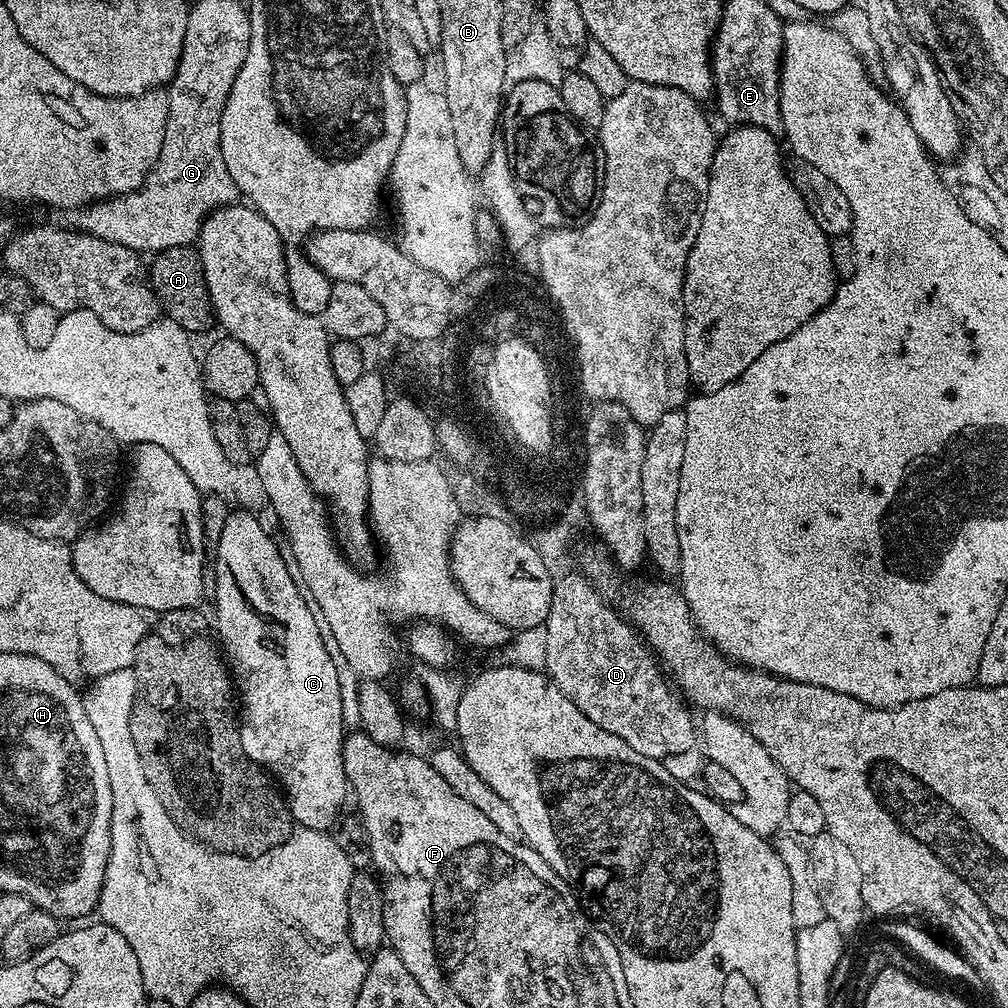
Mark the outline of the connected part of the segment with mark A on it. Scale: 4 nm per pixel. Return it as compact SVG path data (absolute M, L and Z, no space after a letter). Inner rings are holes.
M195 247L171 248L165 252L155 253L153 264L150 264L150 283L152 293L159 300L163 315L178 322L189 334L204 332L213 327L214 313L206 278L202 270L200 253Z

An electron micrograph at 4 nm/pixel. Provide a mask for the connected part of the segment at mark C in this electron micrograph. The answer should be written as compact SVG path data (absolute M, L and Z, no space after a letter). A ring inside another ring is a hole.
M247 510L233 511L226 518L226 524L222 529L222 536L218 541L216 553L214 555L214 563L217 570L217 594L214 599L214 605L216 605L216 620L214 616L214 628L216 624L217 630L220 631L221 641L219 640L219 643L222 645L223 651L226 653L226 660L227 663L230 665L230 672L231 675L234 677L235 687L238 689L238 704L239 707L242 709L242 719L239 721L240 741L242 742L242 750L255 762L255 764L258 764L261 768L267 770L278 781L279 787L282 789L283 795L288 801L288 809L292 811L293 821L295 821L295 823L299 825L299 827L309 828L310 830L318 830L319 832L328 832L329 829L331 829L333 825L335 825L337 821L341 819L342 811L340 812L340 807L343 806L344 799L349 799L350 796L348 779L346 778L346 770L344 769L344 738L346 735L346 729L343 722L341 691L338 690L337 671L334 670L333 660L330 659L329 651L326 650L325 643L322 642L322 635L320 635L320 633L318 632L317 623L314 622L314 617L312 614L310 614L310 607L306 606L306 602L303 601L303 591L301 585L298 583L297 577L294 575L293 569L290 567L289 561L286 559L286 556L286 561L284 561L284 556L282 553L280 553L279 546L276 545L274 541L272 541L271 534L268 533L262 525L260 525L260 519L261 517L259 515L253 514Z

